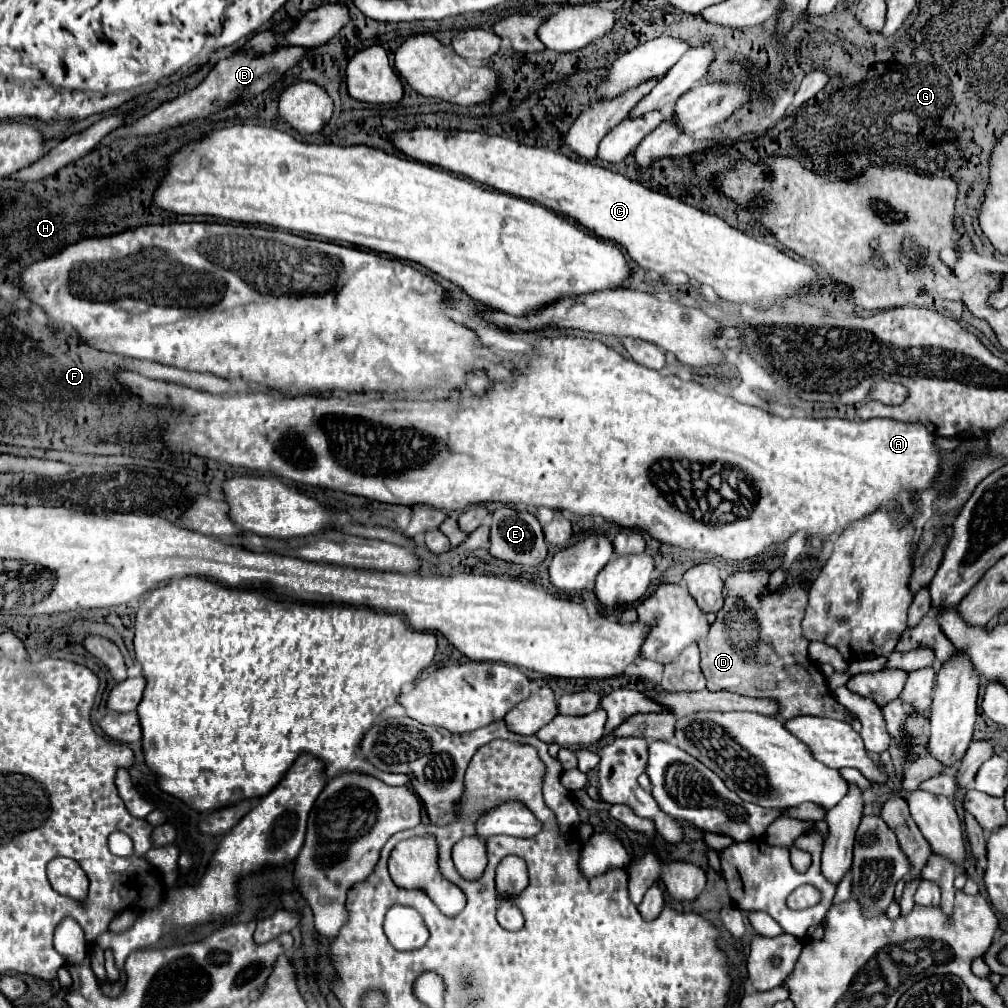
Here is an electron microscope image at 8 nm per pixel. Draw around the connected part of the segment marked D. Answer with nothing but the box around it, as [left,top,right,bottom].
[699,570,851,720]

